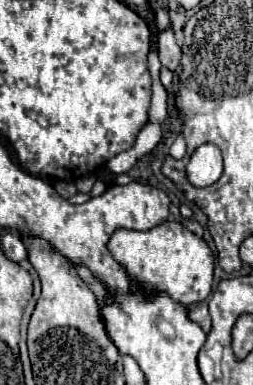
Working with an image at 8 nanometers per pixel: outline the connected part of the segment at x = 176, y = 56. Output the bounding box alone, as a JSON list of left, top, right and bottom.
[159,28,181,72]

